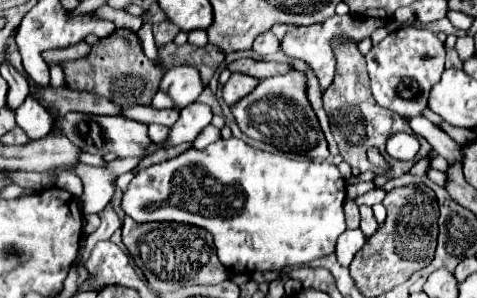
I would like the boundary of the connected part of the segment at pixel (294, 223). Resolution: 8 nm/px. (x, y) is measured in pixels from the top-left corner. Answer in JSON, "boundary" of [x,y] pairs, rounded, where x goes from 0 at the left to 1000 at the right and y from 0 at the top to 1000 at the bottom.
{"boundary":[[[457,466],[453,480],[436,487],[423,507],[411,500],[394,500],[382,520],[352,534],[344,547],[327,547],[294,581],[281,587],[281,601],[273,607],[273,621],[264,628],[264,641],[256,648],[256,674],[252,695],[256,708],[277,728],[285,748],[314,748],[314,742],[369,742],[369,748],[394,748],[394,755],[411,755],[423,762],[432,775],[444,782],[449,795],[449,829],[457,849],[461,883],[482,909],[482,916],[532,916],[532,909],[574,909],[574,903],[595,903],[595,896],[612,896],[612,889],[633,889],[646,876],[658,876],[675,856],[688,856],[700,842],[704,829],[704,802],[725,775],[725,742],[721,742],[721,668],[725,668],[725,614],[709,574],[704,554],[692,547],[662,547],[662,540],[621,540],[621,534],[604,534],[595,520],[574,520],[574,513],[558,513],[558,507],[537,507],[524,487],[516,487],[503,466]]]}

